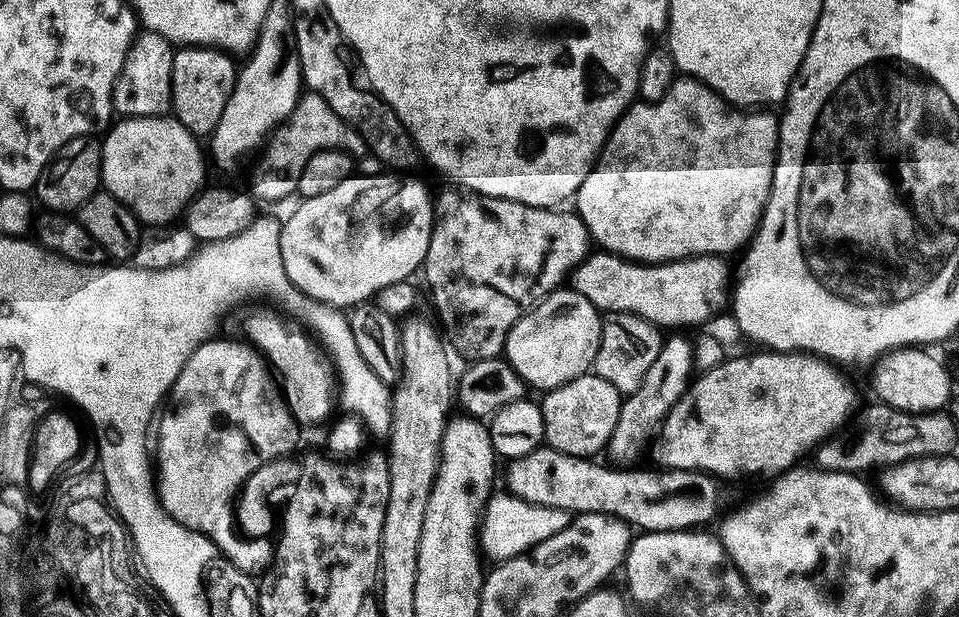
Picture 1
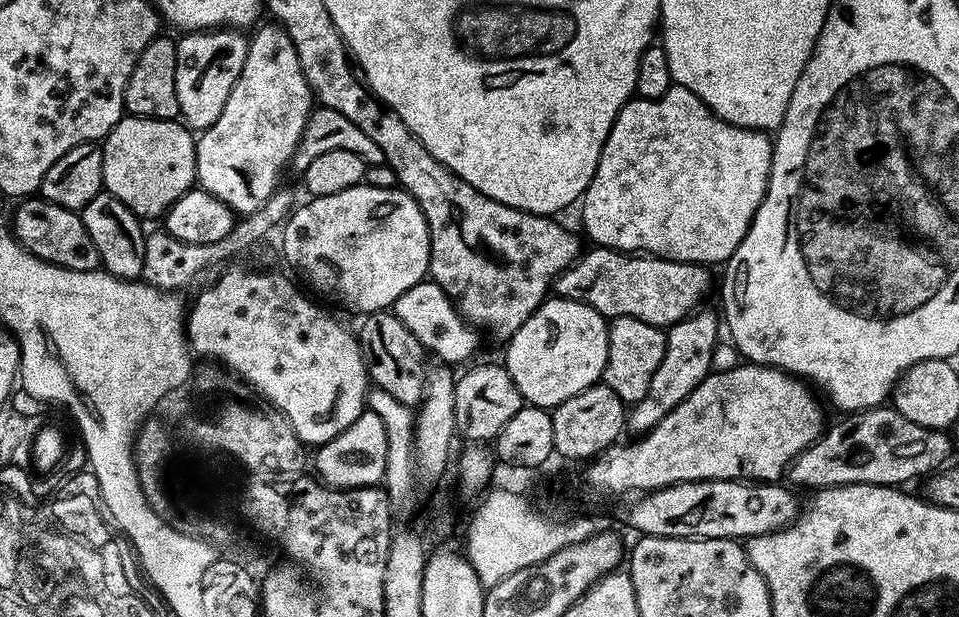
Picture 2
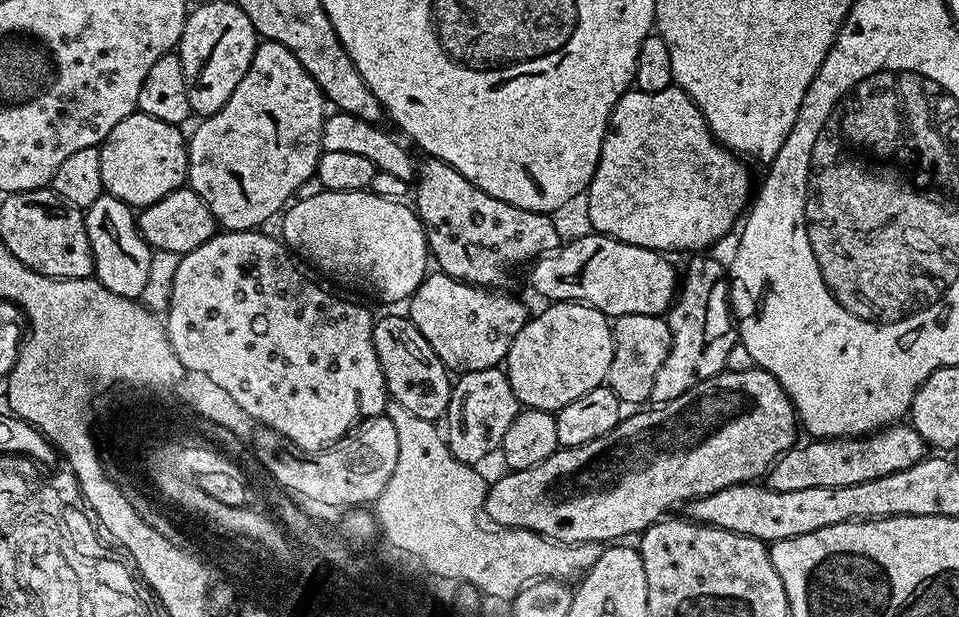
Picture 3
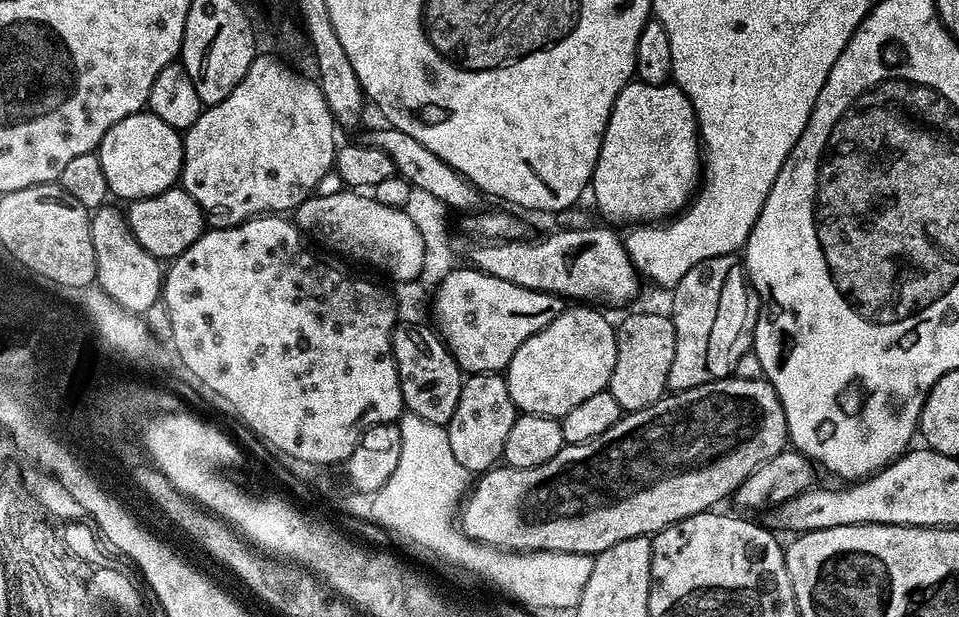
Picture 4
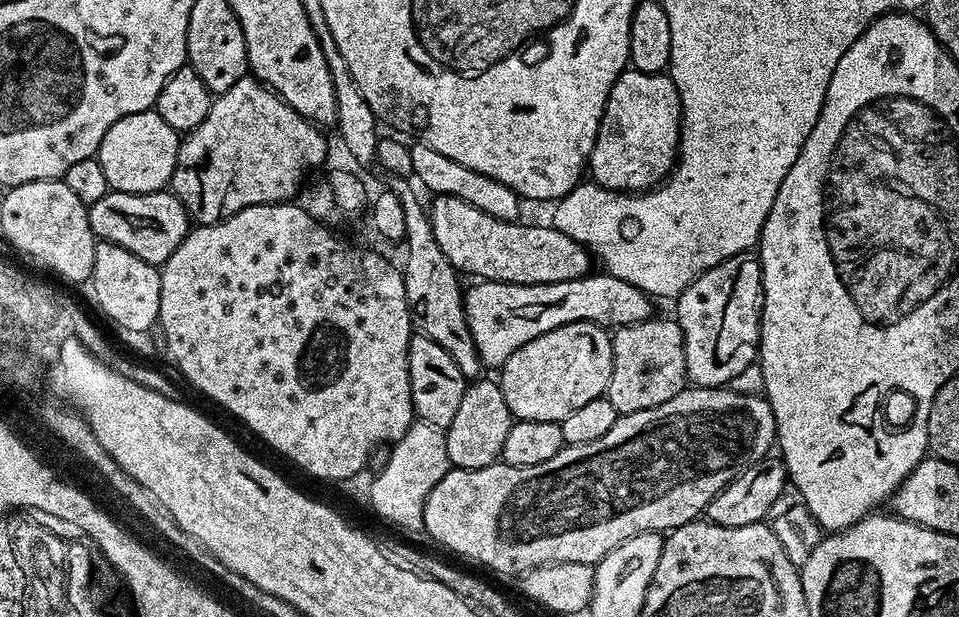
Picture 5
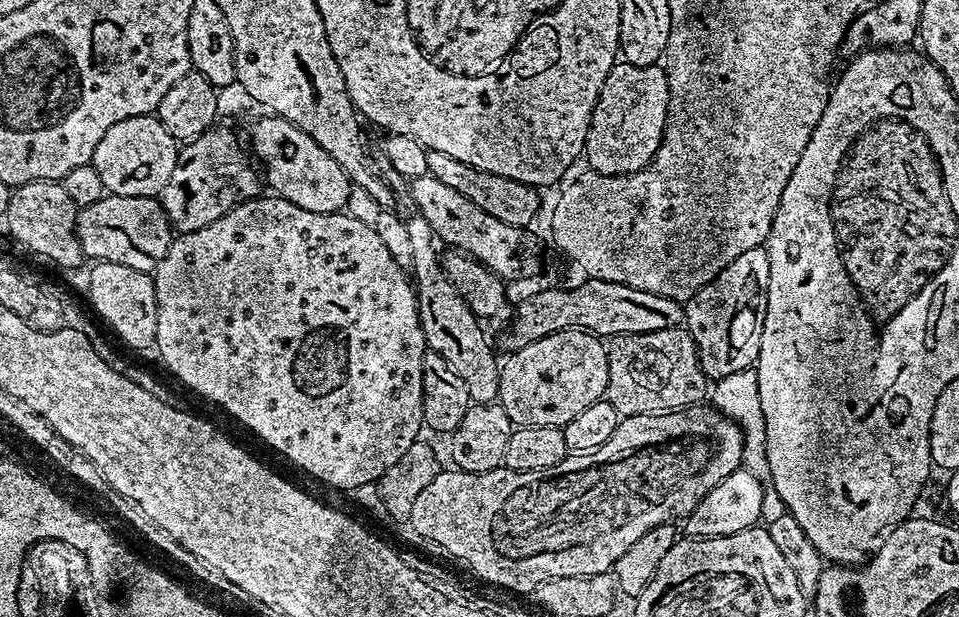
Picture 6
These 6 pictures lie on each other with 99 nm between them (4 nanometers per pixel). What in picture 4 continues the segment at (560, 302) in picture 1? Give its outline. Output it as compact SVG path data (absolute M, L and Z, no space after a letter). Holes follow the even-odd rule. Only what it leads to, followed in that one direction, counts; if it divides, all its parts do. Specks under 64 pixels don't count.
M568 306L538 334L526 338L522 346L514 354L506 369L506 379L510 398L516 403L521 413L530 416L566 415L574 406L579 406L586 398L605 391L610 382L610 374L614 370L616 357L616 330L613 321L608 321L600 312L595 312L592 306Z

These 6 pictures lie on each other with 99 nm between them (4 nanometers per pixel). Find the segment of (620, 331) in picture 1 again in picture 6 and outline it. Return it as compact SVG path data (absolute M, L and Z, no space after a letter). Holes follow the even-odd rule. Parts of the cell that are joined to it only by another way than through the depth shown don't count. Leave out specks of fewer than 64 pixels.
M687 327L617 336L607 345L607 350L608 391L606 399L610 402L610 406L614 406L614 410L618 410L622 418L646 414L657 416L660 412L677 412L680 408L691 408L701 403L709 395L710 381L704 375L696 343Z

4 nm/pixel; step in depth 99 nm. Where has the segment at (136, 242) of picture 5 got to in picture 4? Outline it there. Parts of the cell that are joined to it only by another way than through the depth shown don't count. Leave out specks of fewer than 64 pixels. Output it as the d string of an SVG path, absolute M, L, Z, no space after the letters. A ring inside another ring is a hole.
M173 186L156 196L133 200L127 205L128 225L141 246L161 262L181 256L206 231L206 214L183 187Z

